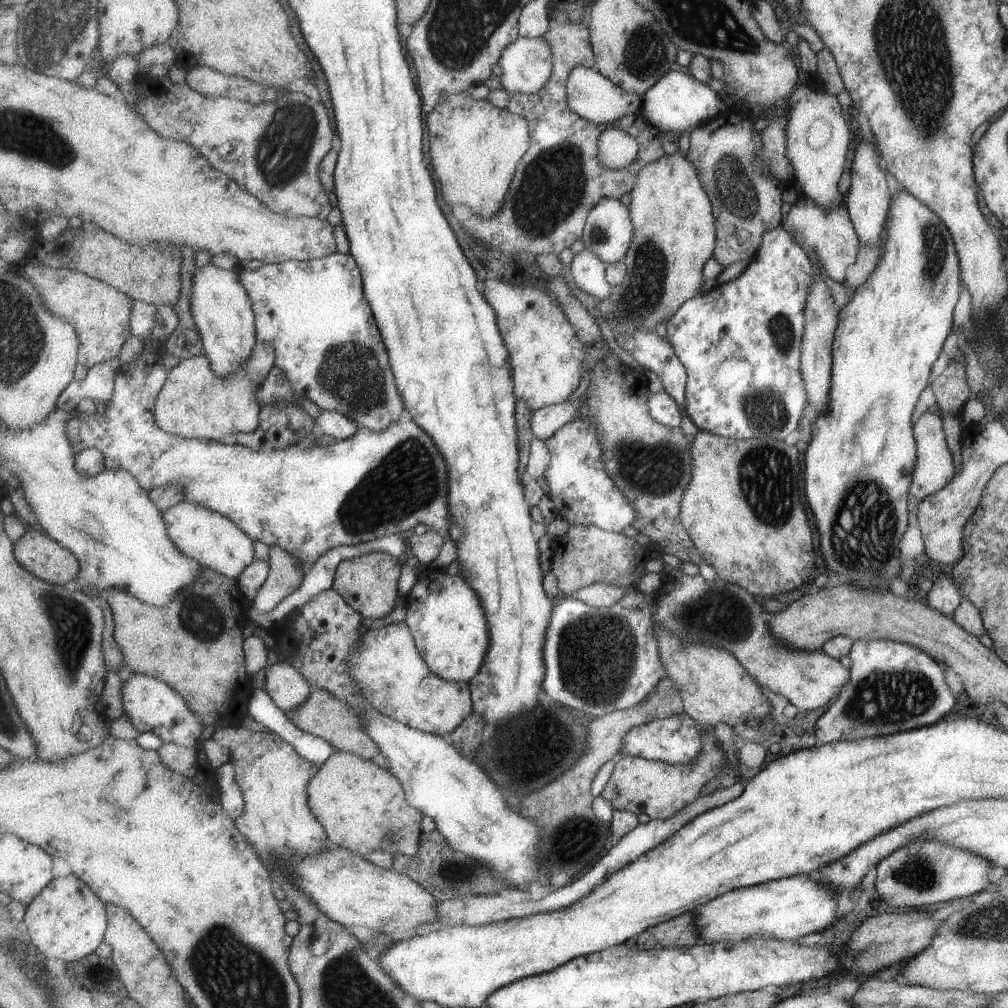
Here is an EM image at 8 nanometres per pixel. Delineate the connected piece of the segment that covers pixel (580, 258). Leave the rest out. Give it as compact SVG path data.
M584 248L573 257L570 280L584 292L604 301L611 296L613 287L606 277L606 265L591 248Z

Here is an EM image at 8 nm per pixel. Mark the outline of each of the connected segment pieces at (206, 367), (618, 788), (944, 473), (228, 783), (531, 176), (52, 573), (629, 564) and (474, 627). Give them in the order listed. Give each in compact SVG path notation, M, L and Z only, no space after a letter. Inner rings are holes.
M259 340L251 358L242 370L230 377L218 377L206 354L182 359L170 370L165 386L158 394L156 419L159 426L172 435L186 439L221 440L232 434L252 433L259 428L262 406L256 390L276 364L272 342Z
M705 731L702 733L702 753L700 757L688 763L671 764L633 755L626 755L616 764L615 770L602 792L602 796L614 804L616 810L623 809L638 814L647 814L651 819L670 819L676 815L684 806L692 803L701 794L701 790L705 788L705 784L709 780L713 780L718 773L727 768L727 755L723 751L723 744L719 737L713 731Z
M930 409L922 413L919 419L917 419L917 422L912 426L912 435L914 436L915 444L918 444L918 456L914 460L911 496L917 498L919 501L925 499L927 495L945 487L955 474L953 471L953 460L945 443L941 419L938 411L931 413Z
M232 761L218 768L218 792L222 806L234 820L237 820L245 810L246 800L243 789L236 779L236 768Z
M562 12L557 20L550 20L551 24L545 37L552 46L554 52L554 71L549 82L536 93L533 94L510 94L506 108L512 113L525 117L531 124L531 148L526 155L518 162L518 167L507 193L503 208L494 217L489 220L483 220L481 216L473 216L465 222L469 232L475 234L475 240L482 240L489 249L496 251L510 252L520 254L521 252L532 253L538 256L541 253L563 252L571 244L575 244L579 238L582 238L586 230L586 222L591 210L599 204L599 201L605 197L621 198L623 194L632 192L638 183L640 171L647 165L659 160L665 154L663 150L663 132L648 121L642 112L628 114L622 119L609 124L598 125L576 113L568 100L568 80L571 71L578 66L593 67L596 64L596 54L594 44L591 40L589 20L576 23L569 19L567 13ZM619 127L625 132L634 136L640 144L638 157L627 168L615 170L603 165L600 162L599 139L602 134L610 128Z
M29 528L14 546L19 562L48 583L65 586L80 573L77 556L46 531Z
M586 524L573 525L562 537L552 539L551 551L550 568L557 575L559 590L568 596L596 582L636 589L637 581L645 574L645 564L651 558L646 546L634 537Z
M426 569L418 576L411 594L405 599L407 615L405 624L409 625L419 652L431 667L431 670L448 681L470 682L483 666L490 646L489 622L477 592L467 584L463 575L450 576L442 569Z

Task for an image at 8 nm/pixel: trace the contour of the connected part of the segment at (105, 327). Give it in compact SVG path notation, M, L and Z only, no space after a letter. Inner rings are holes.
M28 252L22 263L7 266L29 279L42 294L44 305L55 316L63 317L76 328L80 345L78 362L90 368L119 354L123 342L132 334L131 315L133 299L118 288L87 273L74 269L54 269L39 264L38 257Z

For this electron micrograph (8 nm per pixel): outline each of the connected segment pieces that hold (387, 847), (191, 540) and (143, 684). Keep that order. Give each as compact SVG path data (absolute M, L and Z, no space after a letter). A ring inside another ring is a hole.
M335 751L311 779L308 795L311 810L327 829L332 845L340 845L347 848L349 852L363 856L368 856L370 852L383 851L392 855L406 854L410 857L418 855L423 836L421 832L423 813L407 803L401 781L393 776L389 769L379 766L371 759L360 757L349 751Z
M183 500L164 512L164 520L170 537L187 556L223 576L237 580L239 574L256 559L254 540L238 524L216 510Z
M133 673L129 680L122 683L121 700L123 712L139 732L151 732L163 743L177 743L189 748L199 745L199 736L205 728L202 720L189 708L183 696L164 680Z

